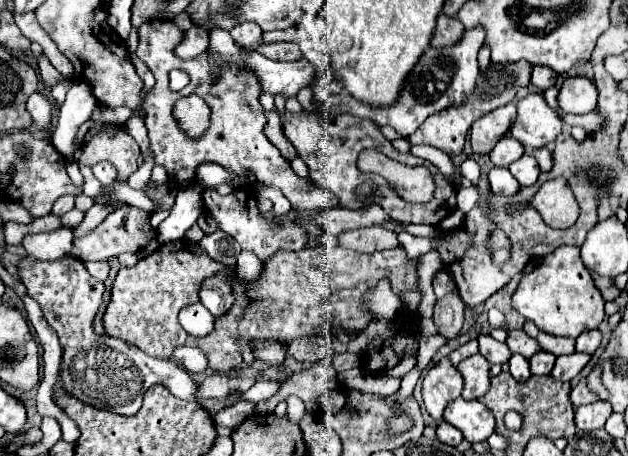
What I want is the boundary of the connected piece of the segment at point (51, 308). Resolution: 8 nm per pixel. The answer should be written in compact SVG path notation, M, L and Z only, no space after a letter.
M65 256L61 260L43 262L27 258L19 264L19 276L23 286L27 288L27 294L39 302L45 320L49 326L57 332L61 346L63 346L63 364L61 364L61 384L67 392L77 396L81 402L87 402L95 408L105 408L117 414L137 414L141 408L143 394L147 388L161 384L175 398L199 402L203 408L215 416L227 406L241 400L241 392L233 390L225 398L197 398L197 382L191 378L191 374L173 360L159 360L151 358L145 352L141 352L137 346L117 346L107 342L97 344L97 334L91 328L93 316L97 314L97 308L101 304L103 296L103 282L95 280L81 264L81 260L73 256Z

